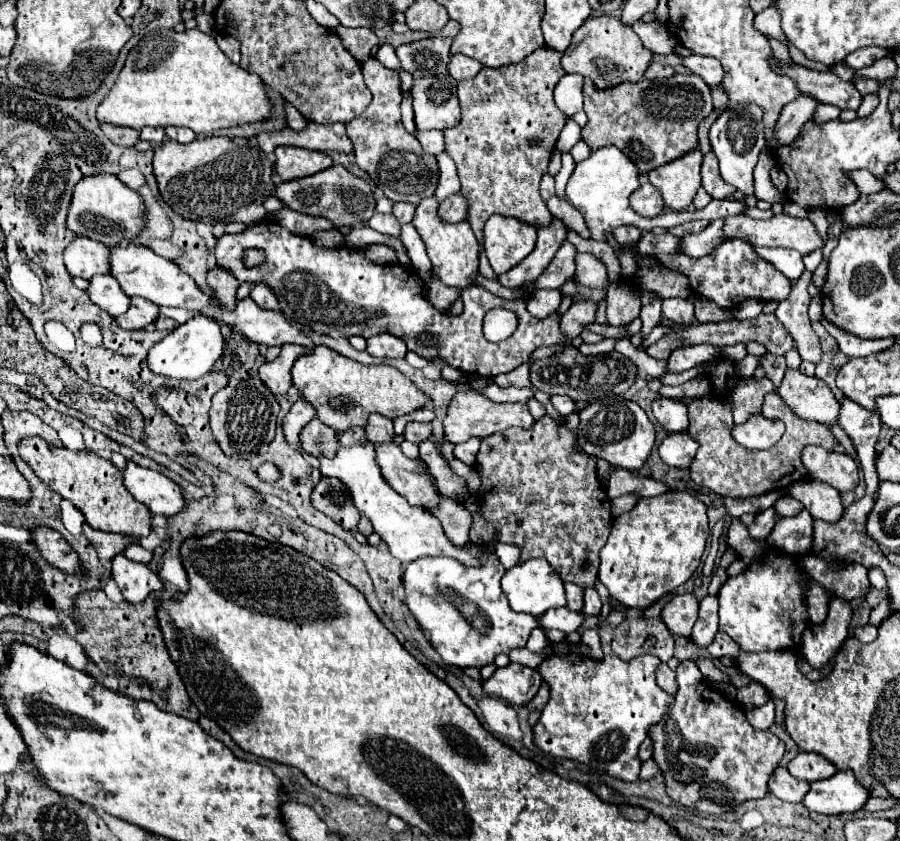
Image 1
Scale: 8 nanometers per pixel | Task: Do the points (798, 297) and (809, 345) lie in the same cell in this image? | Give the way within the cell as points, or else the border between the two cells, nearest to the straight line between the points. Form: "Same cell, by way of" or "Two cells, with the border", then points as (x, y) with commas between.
Same cell, by way of (799, 335)

